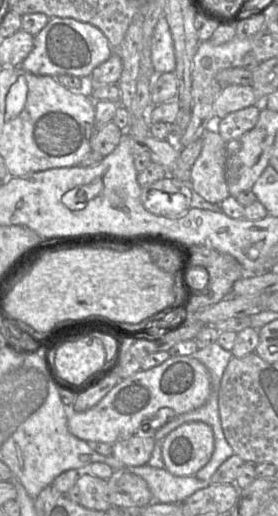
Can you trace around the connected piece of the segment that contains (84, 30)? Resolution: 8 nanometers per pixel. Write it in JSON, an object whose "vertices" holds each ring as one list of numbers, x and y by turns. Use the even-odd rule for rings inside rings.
{"vertices":[[51,17,47,25,34,36,33,49,20,66,37,76,72,75,89,78,93,70,112,54,113,47,97,27,72,18]]}

